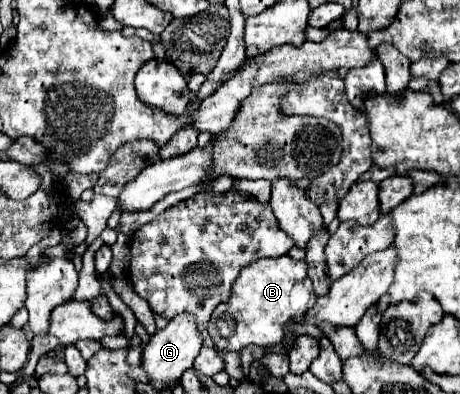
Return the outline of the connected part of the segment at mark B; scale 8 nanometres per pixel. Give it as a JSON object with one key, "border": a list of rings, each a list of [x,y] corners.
{"border":[[[288,255],[276,259],[258,259],[250,267],[242,269],[234,281],[232,297],[214,309],[208,333],[214,345],[224,351],[242,351],[246,345],[278,345],[278,341],[284,337],[288,321],[294,321],[297,316],[299,322],[302,321],[306,311],[315,303],[316,293],[306,273],[306,261],[296,261]]]}

